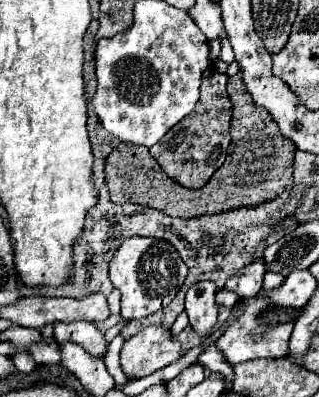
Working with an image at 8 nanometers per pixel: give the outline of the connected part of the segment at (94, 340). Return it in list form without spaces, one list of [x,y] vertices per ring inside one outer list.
[[[89,321],[55,323],[55,339],[59,343],[65,343],[65,341],[77,343],[95,357],[105,357],[107,353],[107,343],[103,341],[103,333]]]

